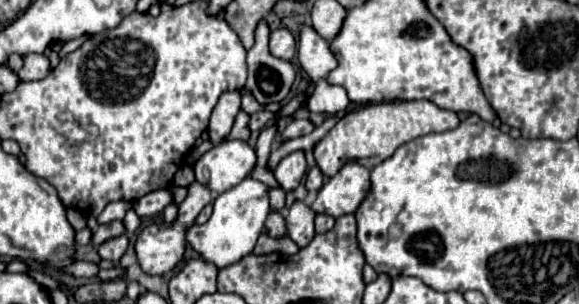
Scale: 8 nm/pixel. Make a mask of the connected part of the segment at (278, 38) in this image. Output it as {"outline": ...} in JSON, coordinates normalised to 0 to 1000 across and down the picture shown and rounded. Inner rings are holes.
{"outline":[[[494,89],[473,95],[466,109],[466,174],[491,201],[504,201],[504,188],[511,181],[511,135]]]}

